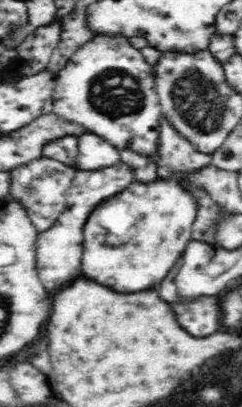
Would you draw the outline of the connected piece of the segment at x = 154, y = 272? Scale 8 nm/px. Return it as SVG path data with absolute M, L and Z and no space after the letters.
M159 177L146 182L134 179L87 218L81 257L83 273L119 293L135 293L159 285L191 241L196 215L195 196L179 182Z

